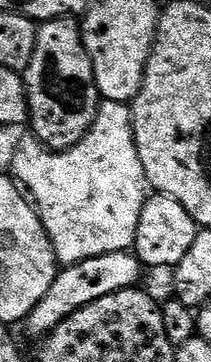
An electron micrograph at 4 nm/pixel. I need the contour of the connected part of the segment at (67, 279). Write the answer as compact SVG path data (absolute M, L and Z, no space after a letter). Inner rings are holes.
M128 251L98 255L81 261L79 265L61 268L50 291L28 314L26 325L29 325L34 332L40 333L39 335L47 335L71 313L78 311L84 305L89 305L94 299L102 299L106 295L117 293L120 289L133 288L139 282L136 280L139 279L140 272L142 272L140 260Z

